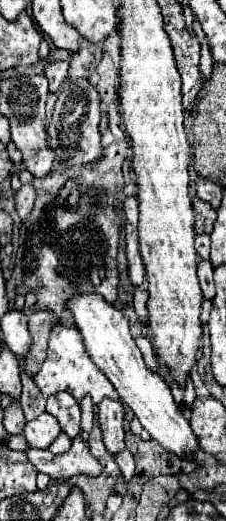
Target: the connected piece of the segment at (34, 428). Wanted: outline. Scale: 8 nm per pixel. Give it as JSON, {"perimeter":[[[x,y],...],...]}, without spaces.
{"perimeter":[[[43,412],[33,422],[27,422],[25,432],[23,432],[31,448],[47,448],[59,434],[61,434],[61,428],[59,428],[57,418],[47,412]]]}

